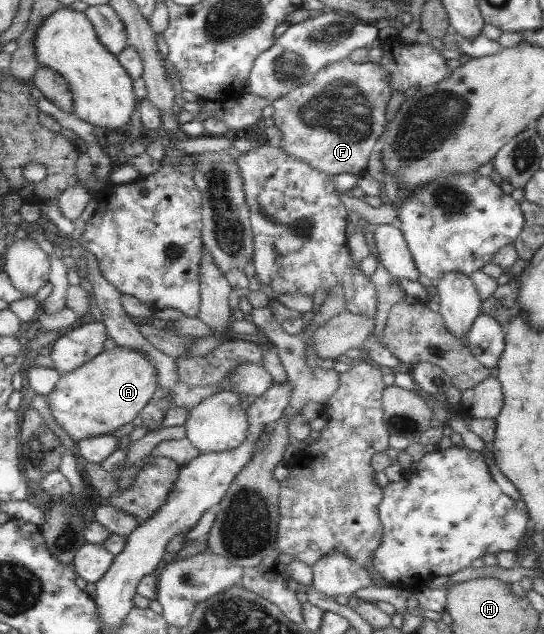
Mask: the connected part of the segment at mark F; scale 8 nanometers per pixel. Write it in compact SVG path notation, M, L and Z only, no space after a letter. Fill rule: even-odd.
M348 58L330 63L324 66L310 83L273 100L275 112L272 119L274 125L283 131L283 138L277 146L288 155L312 165L320 173L332 176L347 173L356 176L356 173L366 169L372 147L386 124L384 111L390 94L389 73L379 63L354 63Z

